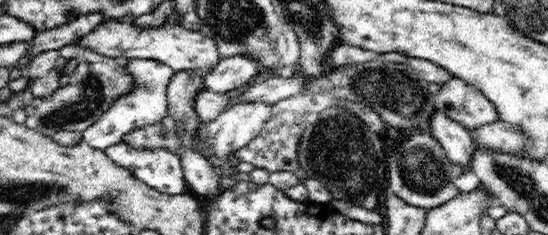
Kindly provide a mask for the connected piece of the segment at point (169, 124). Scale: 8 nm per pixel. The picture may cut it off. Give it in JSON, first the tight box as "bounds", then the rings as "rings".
{"bounds":[123,114,182,156],"rings":[[[169,114],[162,122],[156,123],[154,126],[146,126],[140,128],[140,130],[134,130],[132,134],[128,134],[124,138],[123,143],[132,148],[141,148],[142,150],[165,148],[178,156],[182,152],[176,119]]]}

